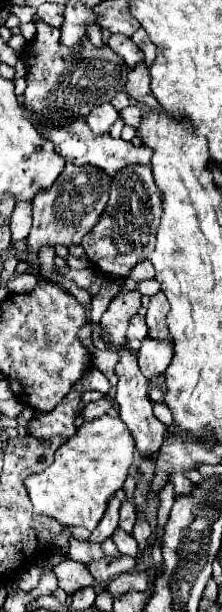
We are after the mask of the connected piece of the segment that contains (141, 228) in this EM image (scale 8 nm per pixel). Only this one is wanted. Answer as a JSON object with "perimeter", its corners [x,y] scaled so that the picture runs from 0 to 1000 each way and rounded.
{"perimeter":[[[581,271],[527,281],[500,297],[500,317],[473,346],[455,350],[437,369],[365,395],[401,425],[446,444],[518,454],[572,454],[599,435],[680,418],[734,346],[725,324],[725,310],[707,307],[671,271]]]}

